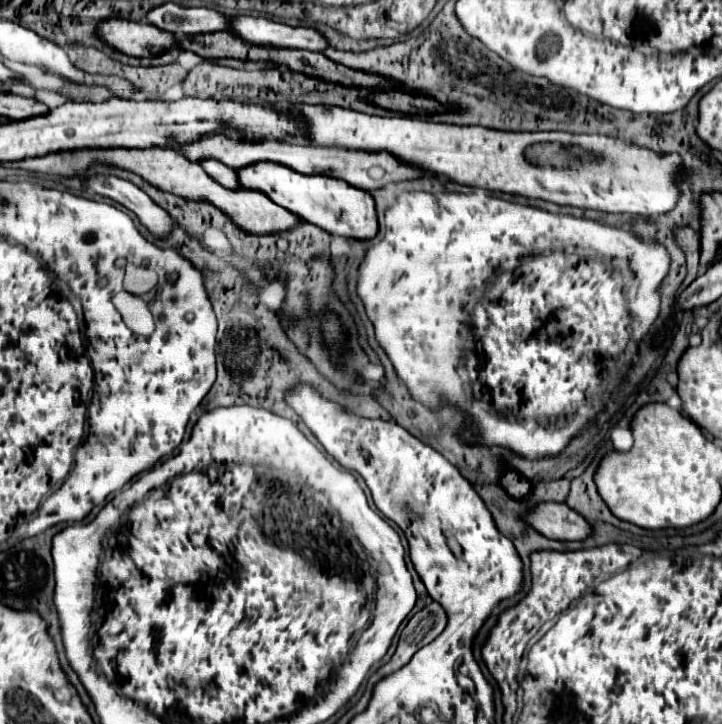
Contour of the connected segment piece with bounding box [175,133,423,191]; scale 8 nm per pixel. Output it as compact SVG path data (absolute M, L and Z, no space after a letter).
M223 133L207 135L203 137L203 141L195 141L195 145L185 145L185 147L179 145L179 149L175 151L179 151L183 157L187 155L189 161L201 163L203 159L215 159L235 171L245 169L247 165L255 165L259 161L281 163L285 167L295 169L297 173L337 177L365 191L379 189L393 181L405 181L405 179L415 179L423 175L419 169L413 169L411 165L403 165L403 161L397 161L397 157L393 157L391 153L349 151L349 149L339 149L339 147L321 147L321 145L309 145L309 143L297 143L297 141L283 141L283 143L281 141L243 141L243 139L233 139L229 135L223 135Z

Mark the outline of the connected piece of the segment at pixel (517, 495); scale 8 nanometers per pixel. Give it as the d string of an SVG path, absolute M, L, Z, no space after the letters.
M507 471L503 477L501 477L501 487L513 497L513 499L523 499L531 493L533 485L529 479L521 477L519 473L515 471Z

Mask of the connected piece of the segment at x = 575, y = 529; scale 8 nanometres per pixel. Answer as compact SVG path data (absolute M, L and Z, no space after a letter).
M565 503L537 505L529 513L527 523L531 523L545 537L559 541L583 541L593 533L591 523L583 519L583 515L569 509Z

